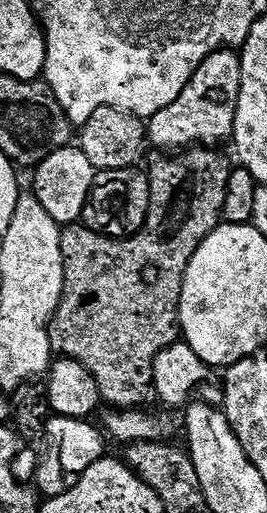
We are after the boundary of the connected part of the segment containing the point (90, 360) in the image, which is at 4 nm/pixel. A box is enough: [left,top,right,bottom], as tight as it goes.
[47,146,233,410]

